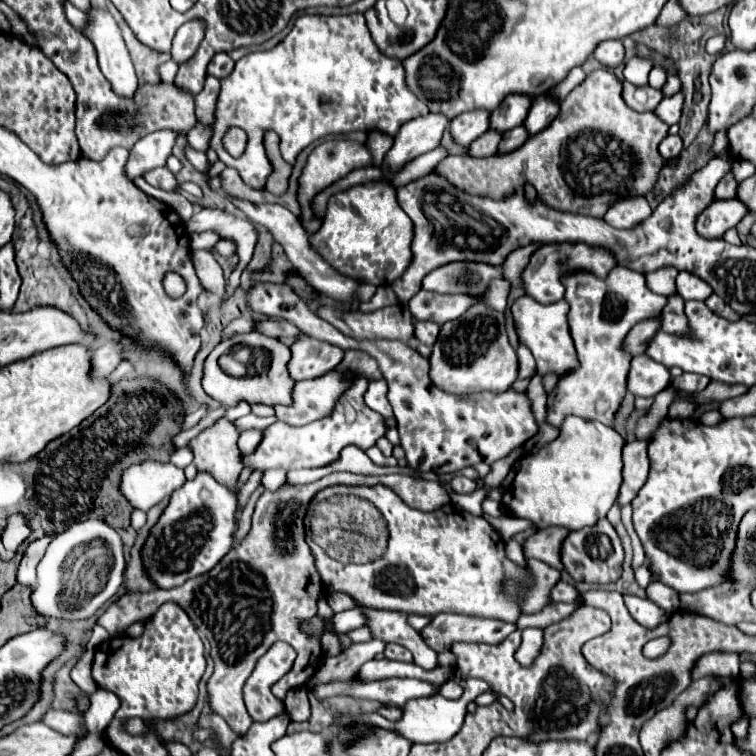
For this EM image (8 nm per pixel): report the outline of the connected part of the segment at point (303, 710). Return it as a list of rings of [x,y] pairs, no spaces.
[[[305,686],[289,690],[284,705],[291,721],[302,722],[308,720],[311,715],[308,690]]]

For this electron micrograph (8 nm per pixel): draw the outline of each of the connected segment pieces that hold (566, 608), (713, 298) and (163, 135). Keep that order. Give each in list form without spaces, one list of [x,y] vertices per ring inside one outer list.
[[[576,600],[574,604],[550,604],[538,614],[522,614],[516,622],[516,628],[518,630],[524,630],[524,628],[540,628],[542,630],[550,624],[556,624],[558,620],[564,620],[564,616],[570,616],[572,610],[576,610],[578,606],[580,606],[580,600]]]
[[[710,294],[710,296],[706,298],[706,306],[708,306],[712,312],[716,312],[718,316],[724,316],[726,320],[740,320],[740,318],[742,318],[740,314],[732,312],[732,310],[724,304],[724,300],[722,300],[720,296],[716,296],[716,294]]]
[[[158,130],[158,132],[144,136],[130,150],[130,160],[126,164],[126,174],[130,176],[130,180],[158,166],[166,166],[166,160],[172,154],[172,148],[178,136],[180,132],[174,132],[174,130]]]

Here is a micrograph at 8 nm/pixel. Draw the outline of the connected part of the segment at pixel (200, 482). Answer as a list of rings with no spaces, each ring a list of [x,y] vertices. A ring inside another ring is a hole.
[[[198,472],[194,480],[186,480],[182,488],[174,492],[168,508],[160,516],[158,524],[152,528],[152,534],[142,548],[144,566],[150,578],[158,586],[182,586],[186,580],[212,570],[226,556],[226,552],[230,552],[236,534],[236,512],[238,512],[236,494],[238,488],[226,488],[224,484],[216,482],[214,476],[210,476],[210,472]]]

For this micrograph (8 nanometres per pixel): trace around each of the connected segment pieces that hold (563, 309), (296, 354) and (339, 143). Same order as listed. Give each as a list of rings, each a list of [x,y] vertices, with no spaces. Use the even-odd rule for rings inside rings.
[[[520,296],[512,304],[512,314],[514,314],[514,320],[518,324],[520,340],[532,350],[532,354],[536,358],[538,374],[554,372],[558,376],[564,376],[578,366],[574,342],[570,336],[568,322],[566,322],[566,314],[568,314],[566,300],[560,300],[554,304],[540,304],[532,296]]]
[[[302,336],[292,344],[292,360],[288,364],[288,372],[296,382],[322,376],[324,372],[334,370],[342,358],[342,348],[310,336]]]
[[[326,140],[322,144],[318,144],[312,154],[308,156],[308,162],[302,170],[302,176],[298,178],[298,204],[300,204],[300,224],[302,228],[312,236],[320,224],[322,224],[322,218],[318,218],[312,210],[312,200],[318,192],[330,188],[336,180],[344,178],[346,174],[350,174],[352,170],[356,168],[366,168],[366,166],[374,166],[372,162],[372,154],[368,150],[366,144],[358,144],[358,142],[352,142],[352,140]]]

